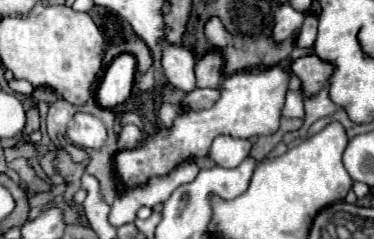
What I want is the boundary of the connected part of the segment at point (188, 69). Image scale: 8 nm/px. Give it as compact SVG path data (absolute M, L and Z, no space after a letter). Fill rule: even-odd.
M162 42L162 68L172 88L192 92L196 88L196 56L192 50Z

